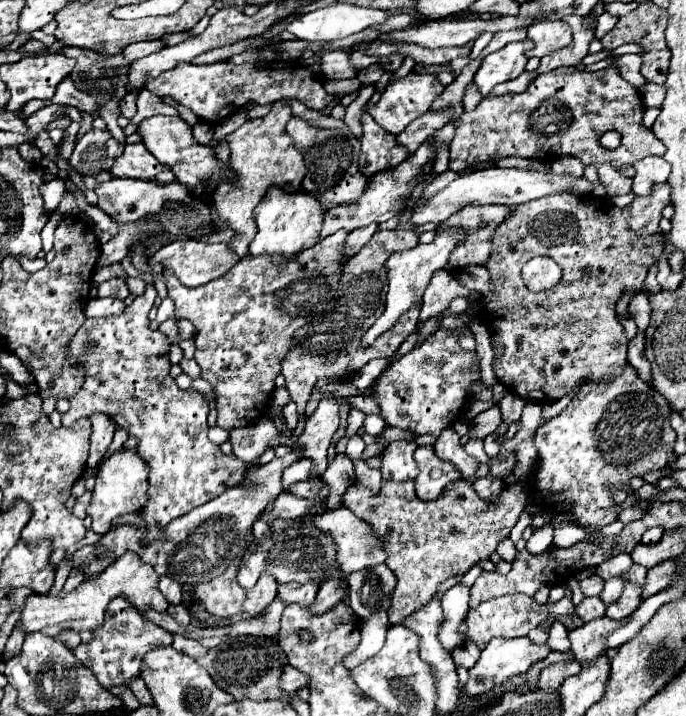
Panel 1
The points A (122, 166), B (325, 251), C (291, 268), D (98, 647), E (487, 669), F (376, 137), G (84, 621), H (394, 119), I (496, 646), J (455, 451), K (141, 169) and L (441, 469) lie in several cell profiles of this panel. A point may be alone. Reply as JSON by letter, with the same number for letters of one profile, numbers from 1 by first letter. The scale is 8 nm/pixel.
{"A":1,"B":2,"C":2,"D":3,"E":4,"F":5,"G":6,"H":7,"I":4,"J":8,"K":1,"L":9}

